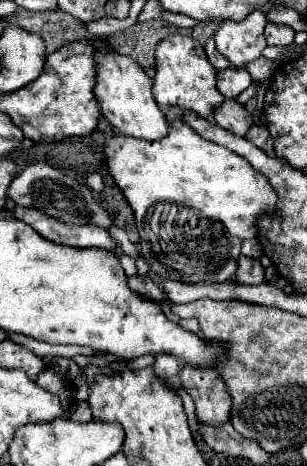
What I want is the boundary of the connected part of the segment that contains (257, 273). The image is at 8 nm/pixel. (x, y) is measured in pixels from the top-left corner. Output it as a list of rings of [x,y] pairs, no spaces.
[[[240,257],[238,271],[236,271],[236,281],[240,285],[262,285],[262,283],[266,283],[266,279],[264,279],[264,267],[256,259]]]

